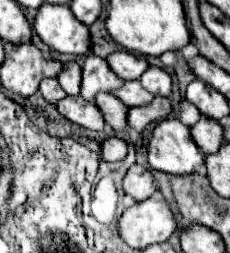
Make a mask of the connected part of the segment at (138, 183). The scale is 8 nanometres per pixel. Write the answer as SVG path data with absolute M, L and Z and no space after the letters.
M132 165L128 169L128 173L124 175L122 189L124 189L126 195L134 197L136 201L144 201L156 191L156 183L154 183L154 179L152 179L152 175L146 167Z

